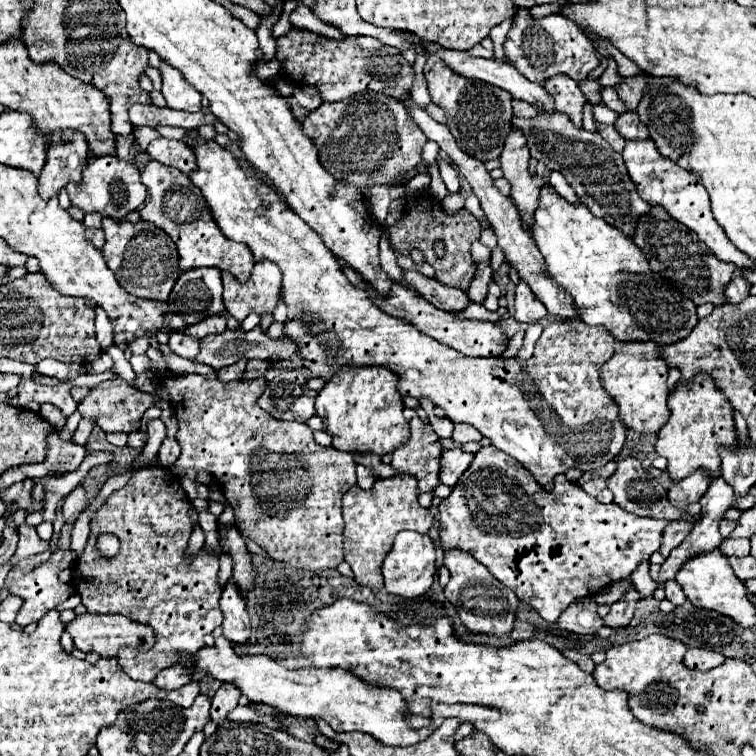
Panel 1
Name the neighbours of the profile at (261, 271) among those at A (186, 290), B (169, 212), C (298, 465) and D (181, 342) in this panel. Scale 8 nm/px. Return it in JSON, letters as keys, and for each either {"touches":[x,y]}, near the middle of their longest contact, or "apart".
{"A":{"touches":[221,291]},"B":{"touches":[236,276]},"C":"apart","D":"apart"}

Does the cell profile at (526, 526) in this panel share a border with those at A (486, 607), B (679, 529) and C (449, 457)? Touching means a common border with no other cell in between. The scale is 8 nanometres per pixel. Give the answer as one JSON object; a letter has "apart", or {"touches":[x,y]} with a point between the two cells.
{"A":{"touches":[487,569]},"B":{"touches":[662,536]},"C":{"touches":[464,471]}}

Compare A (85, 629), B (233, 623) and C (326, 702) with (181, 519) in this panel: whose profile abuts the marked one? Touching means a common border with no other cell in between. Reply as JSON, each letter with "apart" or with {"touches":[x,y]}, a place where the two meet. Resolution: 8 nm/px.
{"A":{"touches":[133,621]},"B":{"touches":[220,607]},"C":{"touches":[191,654]}}

